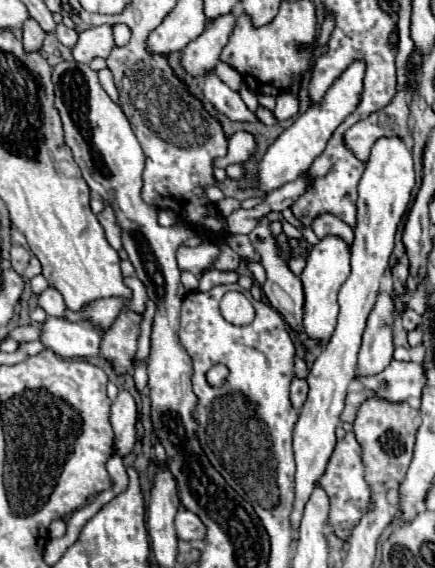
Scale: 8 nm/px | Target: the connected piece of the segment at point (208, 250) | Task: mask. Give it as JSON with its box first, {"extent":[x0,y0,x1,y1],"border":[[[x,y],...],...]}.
{"extent":[176,240,220,276],"border":[[[206,240],[202,242],[200,246],[196,248],[190,248],[190,246],[180,246],[178,252],[176,252],[176,260],[178,260],[178,268],[184,272],[192,272],[194,276],[202,276],[204,270],[208,270],[212,266],[212,262],[216,260],[220,252],[220,244],[212,242],[212,240]]]}

